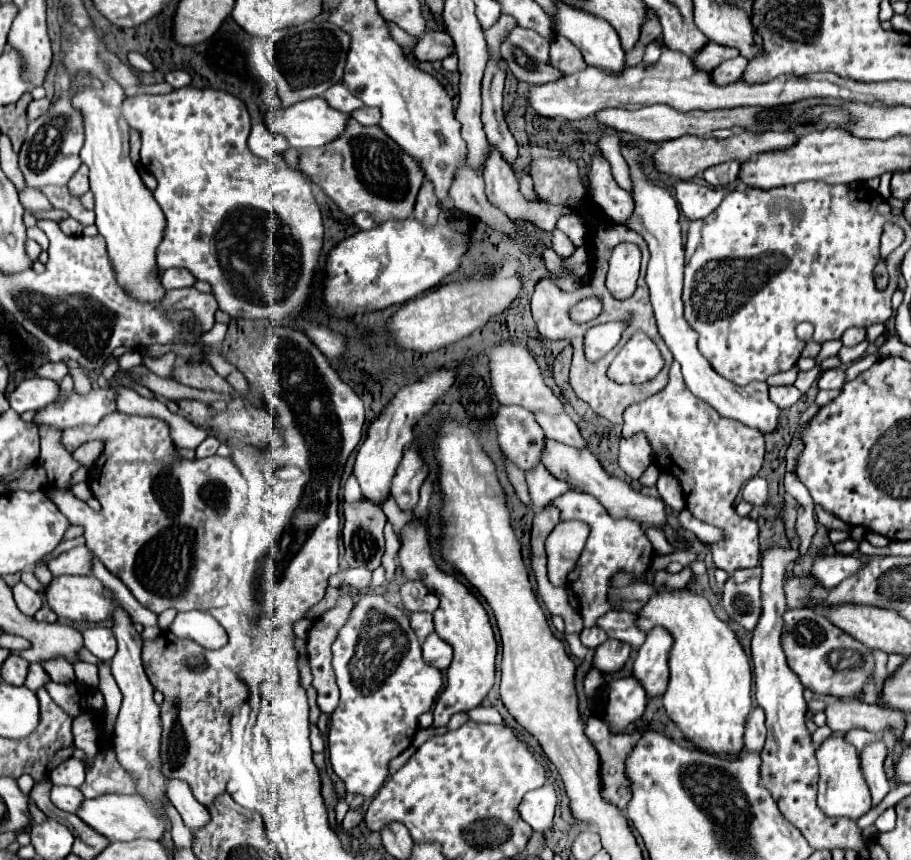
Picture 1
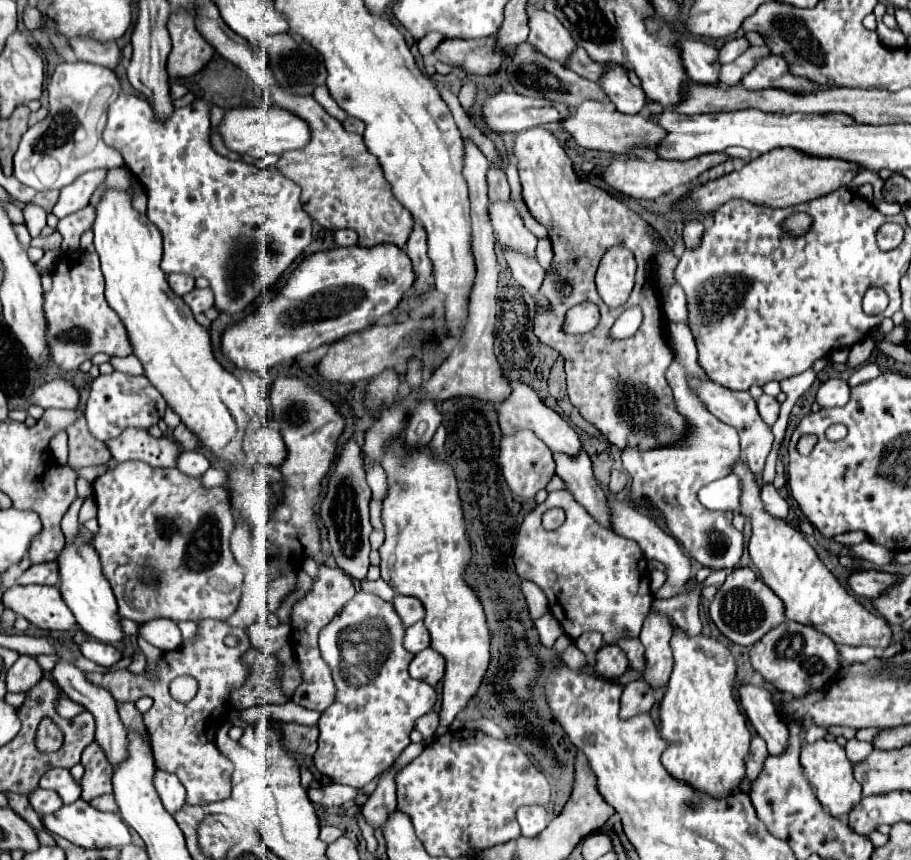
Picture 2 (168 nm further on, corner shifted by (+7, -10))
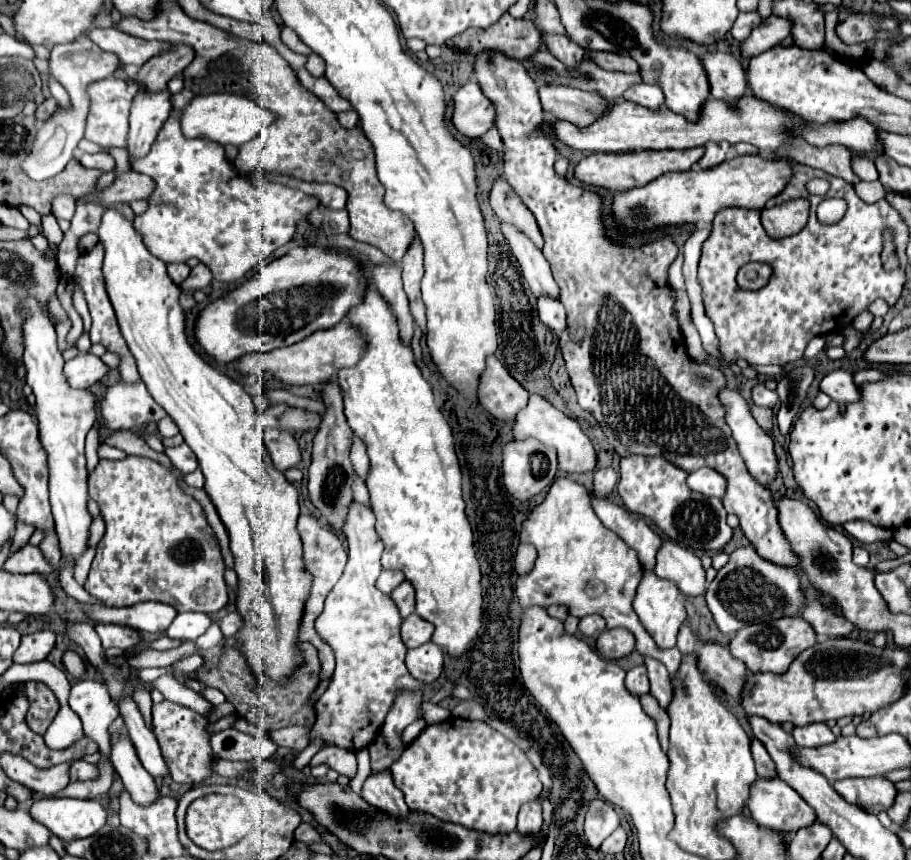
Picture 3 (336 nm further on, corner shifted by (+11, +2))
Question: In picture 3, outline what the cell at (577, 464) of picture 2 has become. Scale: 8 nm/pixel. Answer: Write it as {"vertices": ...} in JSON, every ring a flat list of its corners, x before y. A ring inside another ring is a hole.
{"vertices":[[591,496,591,504,595,514,599,516,599,520,613,532,617,532,617,536,621,540,625,540,629,544,629,548,633,548,637,552,637,558,641,562,641,566,647,570,655,568,655,554,663,544,663,538,637,514,631,514,629,510,625,510,623,506,617,506,611,500,595,500]]}

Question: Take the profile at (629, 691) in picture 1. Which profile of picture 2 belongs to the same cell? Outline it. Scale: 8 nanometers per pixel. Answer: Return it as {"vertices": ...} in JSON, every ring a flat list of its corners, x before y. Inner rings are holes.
{"vertices":[[635,680,629,682,623,688,621,696,621,718,631,718,641,712,649,712,651,706,655,704,655,690,645,682,645,680]]}

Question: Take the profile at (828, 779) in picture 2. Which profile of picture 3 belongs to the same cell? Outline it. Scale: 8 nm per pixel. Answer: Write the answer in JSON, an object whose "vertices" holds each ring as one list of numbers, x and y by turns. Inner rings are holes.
{"vertices":[[827,724,797,726,793,730,793,736,795,736,795,742,799,746,807,746,807,748,815,748,815,746,821,746,821,744,835,742,835,736,833,736,833,732]]}

